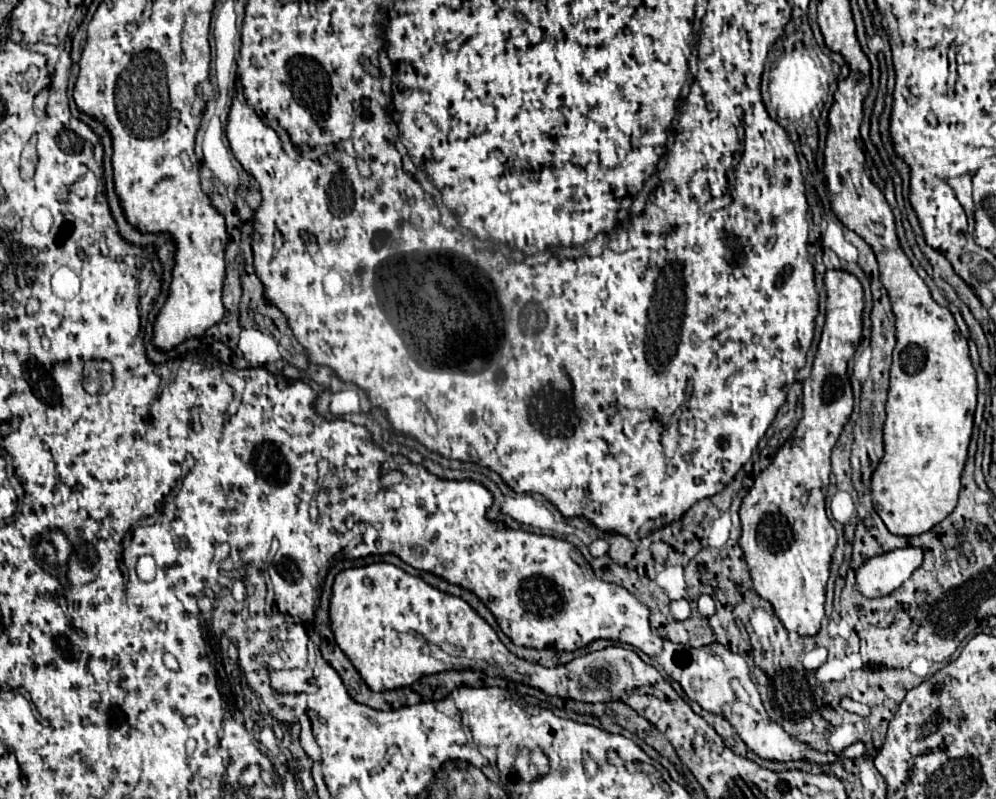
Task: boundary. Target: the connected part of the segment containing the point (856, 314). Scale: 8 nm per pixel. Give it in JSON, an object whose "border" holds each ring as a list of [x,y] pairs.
{"border":[[[827,270],[825,272],[825,288],[827,288],[827,316],[823,326],[823,336],[817,346],[815,362],[811,376],[803,382],[803,418],[795,430],[795,434],[777,450],[773,462],[755,478],[753,488],[743,498],[739,516],[741,516],[741,548],[745,552],[745,560],[753,578],[755,592],[771,602],[775,616],[783,622],[789,632],[797,632],[799,636],[813,636],[821,628],[821,620],[825,618],[825,586],[829,580],[831,556],[837,546],[837,532],[829,522],[826,514],[826,492],[830,484],[831,452],[843,426],[847,424],[853,410],[853,392],[847,376],[847,360],[859,346],[861,338],[861,314],[863,314],[863,288],[859,280],[845,270]]]}

